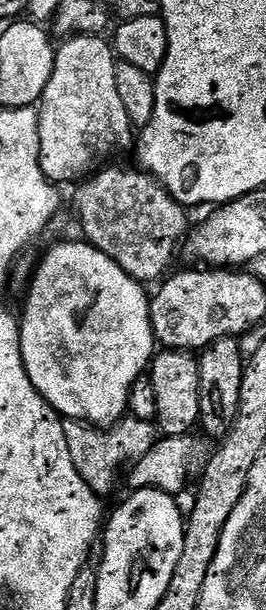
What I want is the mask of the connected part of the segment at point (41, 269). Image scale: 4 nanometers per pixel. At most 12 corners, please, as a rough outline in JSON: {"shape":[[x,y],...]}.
{"shape":[[88,242],[57,244],[20,313],[56,412],[126,415],[155,355],[150,293]]}

